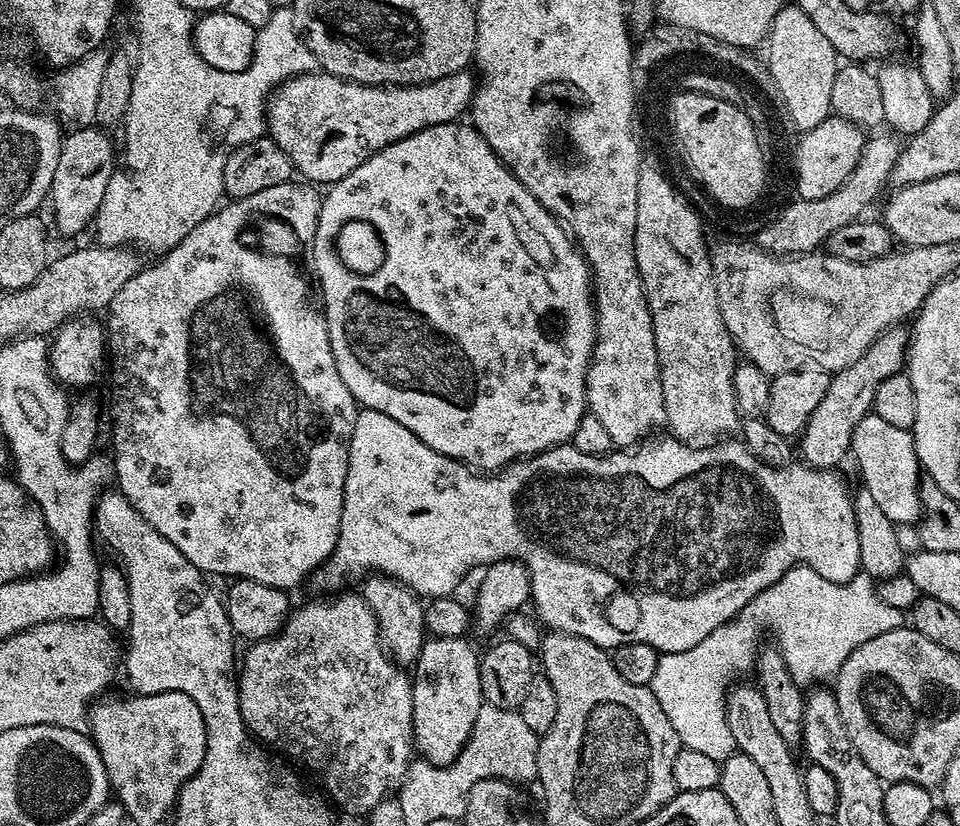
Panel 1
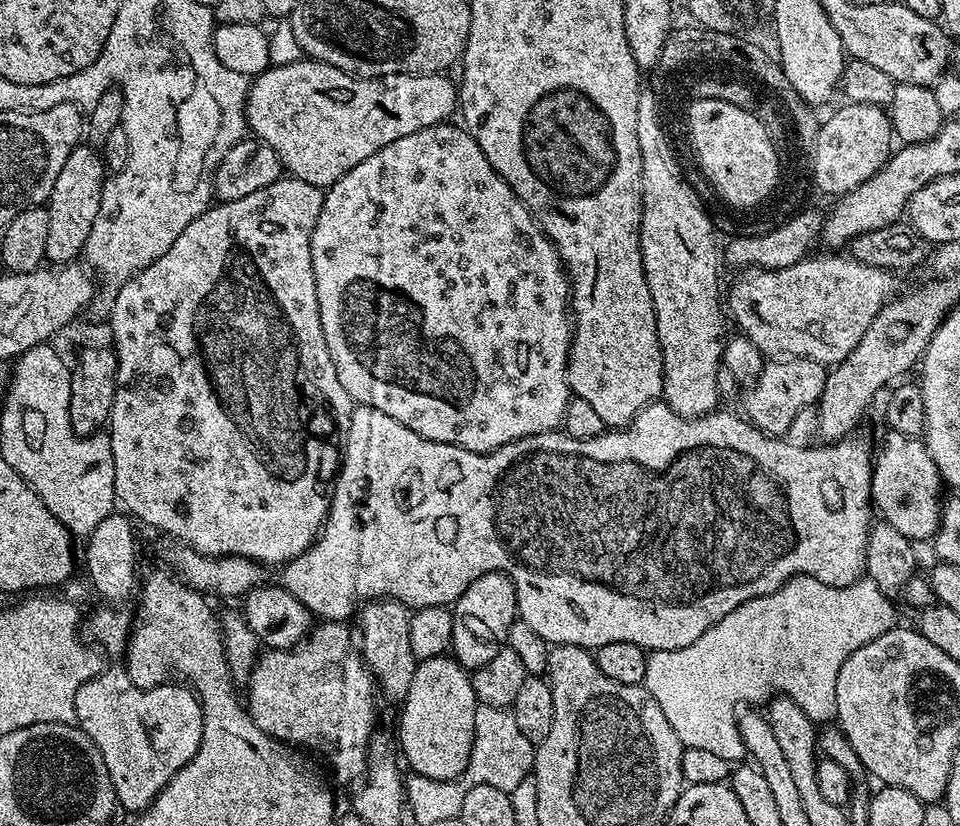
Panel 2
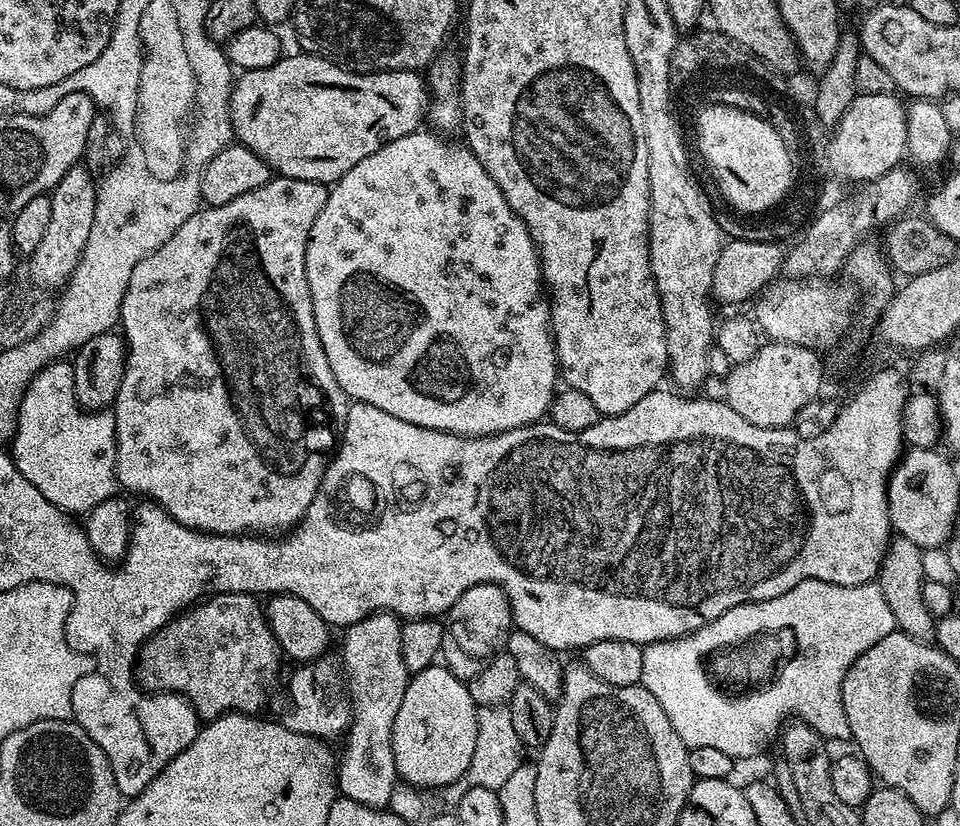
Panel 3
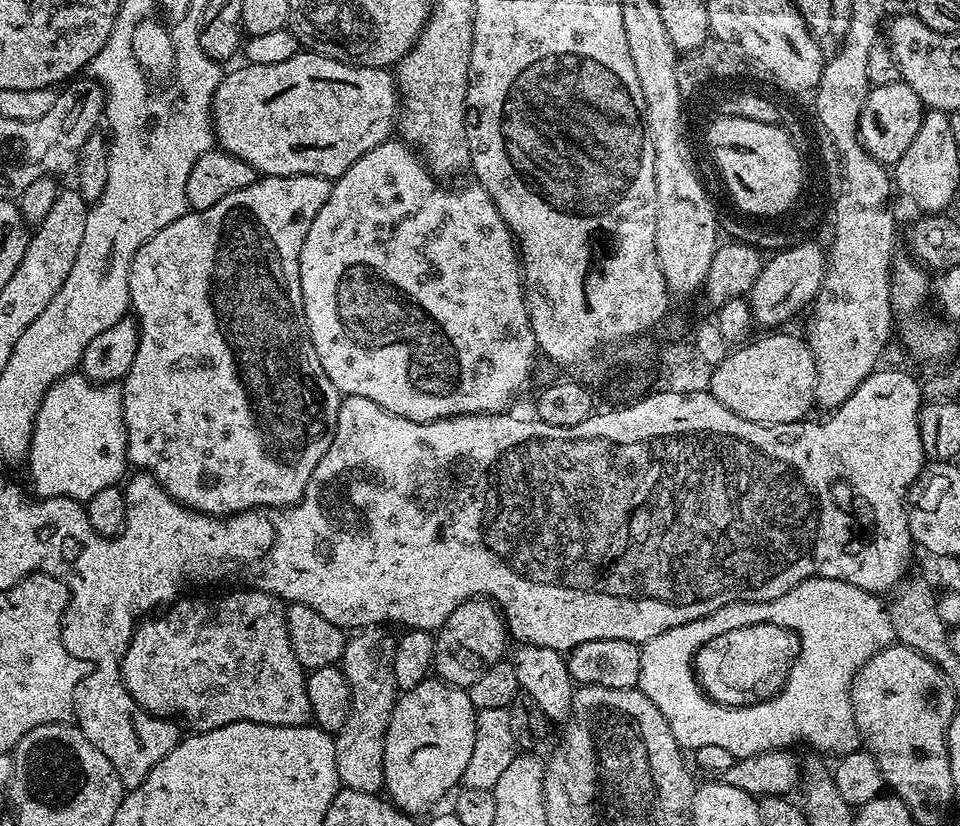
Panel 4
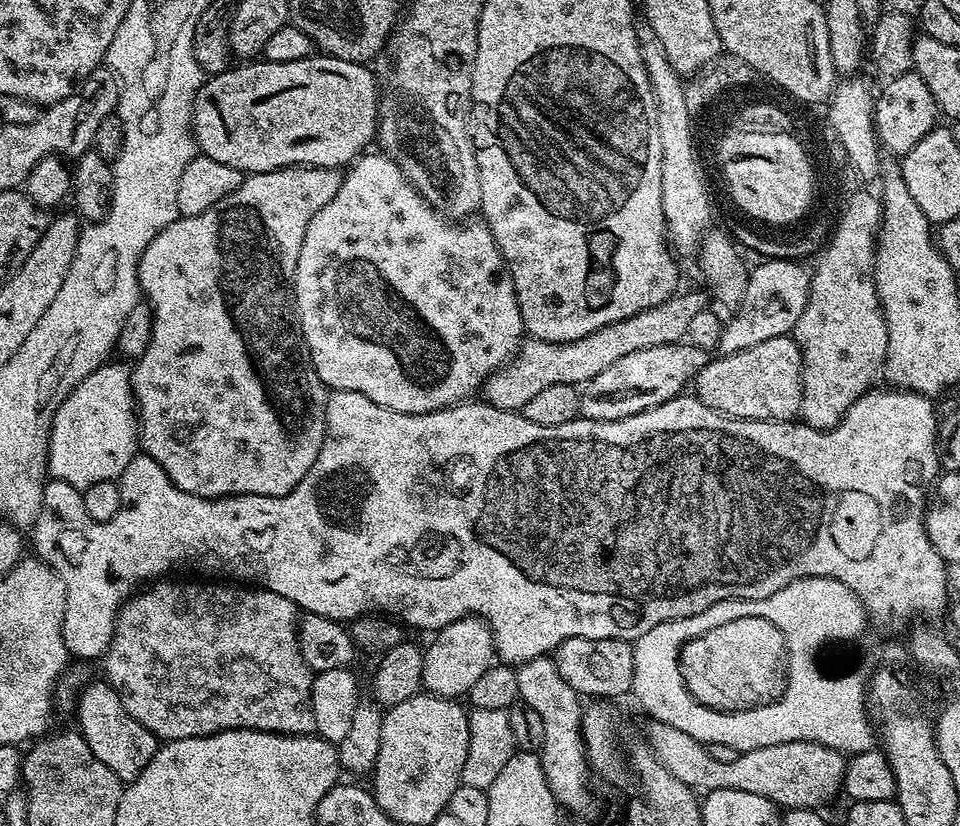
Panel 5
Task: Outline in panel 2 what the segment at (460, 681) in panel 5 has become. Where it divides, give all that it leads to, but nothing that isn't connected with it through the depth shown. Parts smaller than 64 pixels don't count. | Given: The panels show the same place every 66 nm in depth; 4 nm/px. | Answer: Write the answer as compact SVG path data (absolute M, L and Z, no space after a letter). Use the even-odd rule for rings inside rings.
M505 572L482 574L482 578L474 578L470 586L451 605L454 618L454 634L452 635L451 655L463 668L475 670L486 666L498 650L508 643L510 626L517 623L516 584Z

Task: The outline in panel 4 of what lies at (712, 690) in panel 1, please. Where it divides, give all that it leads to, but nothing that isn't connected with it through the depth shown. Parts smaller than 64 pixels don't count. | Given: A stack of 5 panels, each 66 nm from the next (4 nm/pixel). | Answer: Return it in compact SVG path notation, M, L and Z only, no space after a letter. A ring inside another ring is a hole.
M813 576L795 584L786 594L773 600L753 598L735 600L729 604L718 606L710 614L702 618L694 618L694 622L682 622L682 626L674 626L662 634L647 640L642 645L642 670L638 685L642 694L654 702L654 706L662 712L662 718L670 726L681 749L695 750L698 746L722 746L730 750L737 758L757 756L763 752L774 752L787 749L788 744L798 740L806 740L820 752L833 752L839 758L851 752L861 751L860 731L854 722L852 709L852 683L858 670L871 656L884 648L889 648L896 640L894 626L890 622L890 614L885 601L879 595L862 590L858 586L850 586L841 580L831 580L821 576ZM756 623L774 623L797 634L800 639L800 652L797 653L789 670L788 680L776 696L760 704L743 707L728 707L709 699L707 693L700 688L693 672L693 660L696 652L704 643L720 634L739 627Z

